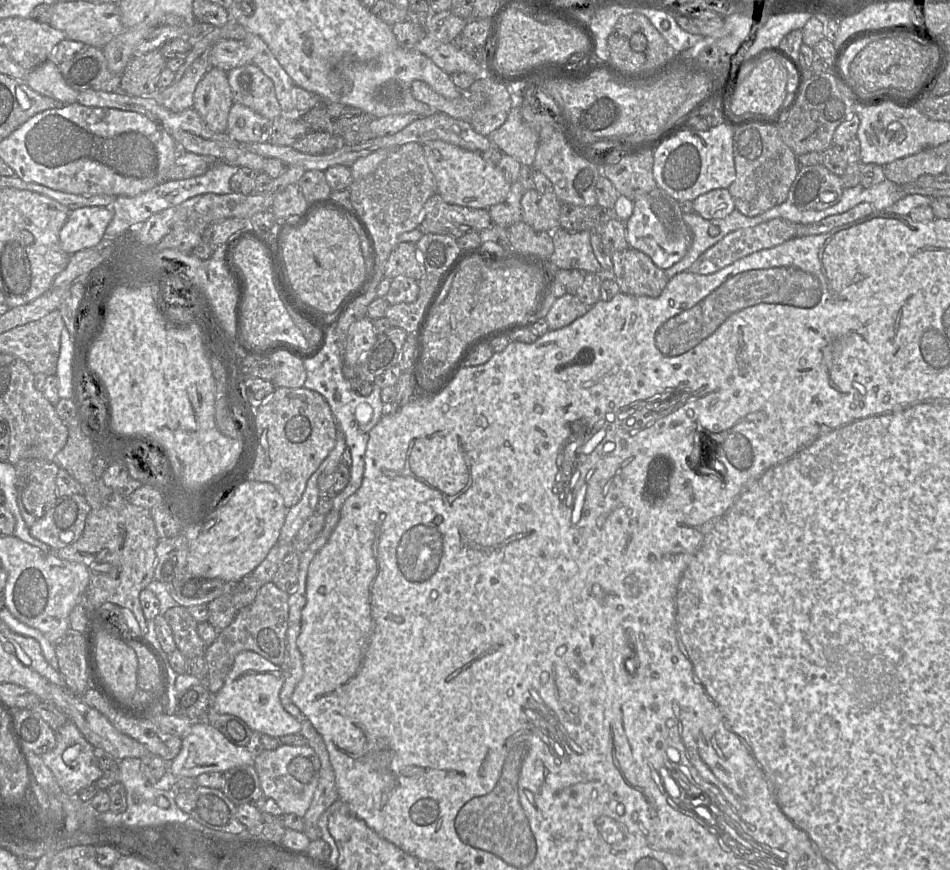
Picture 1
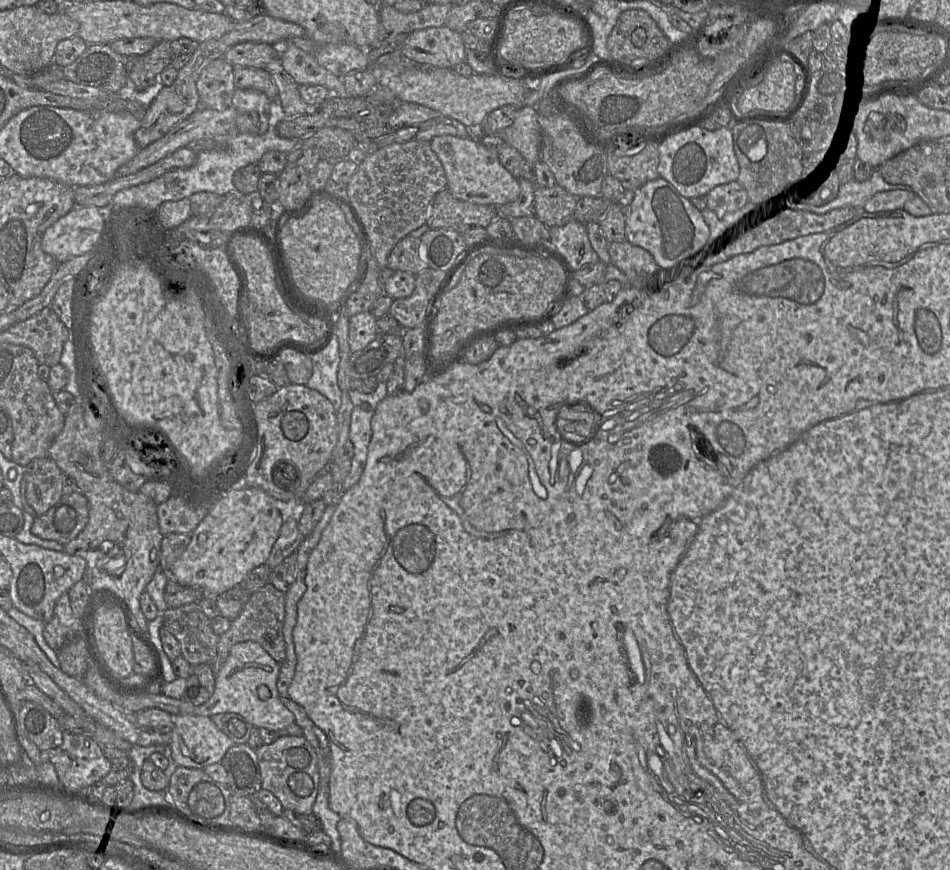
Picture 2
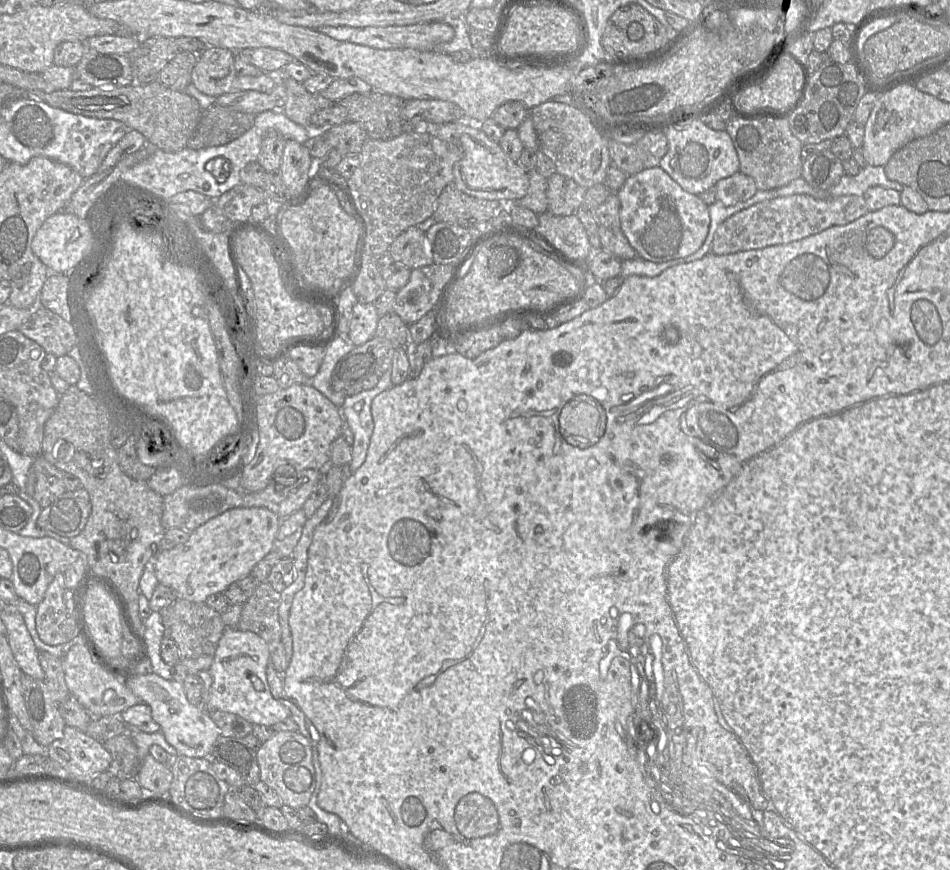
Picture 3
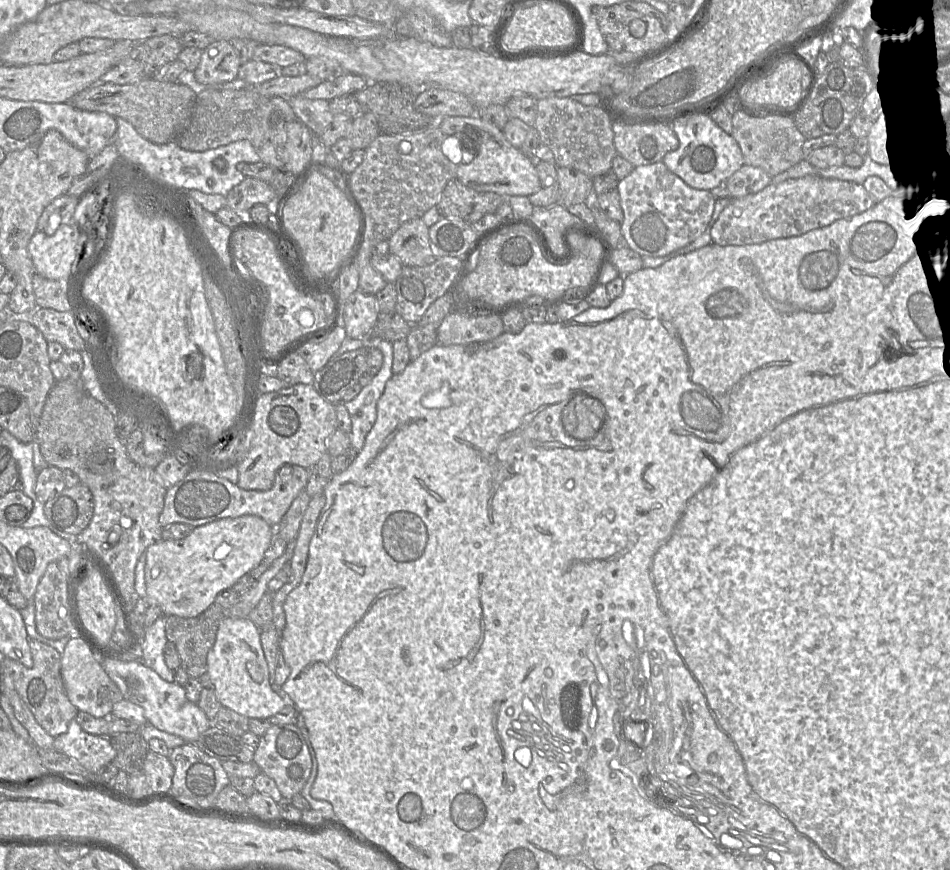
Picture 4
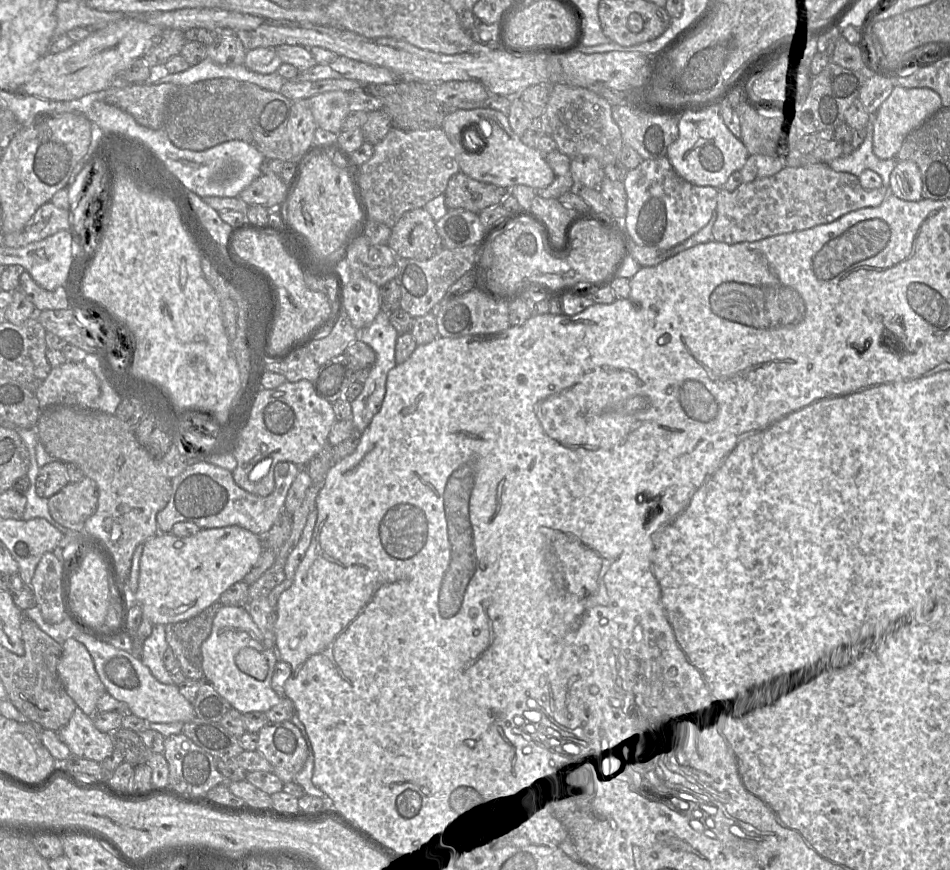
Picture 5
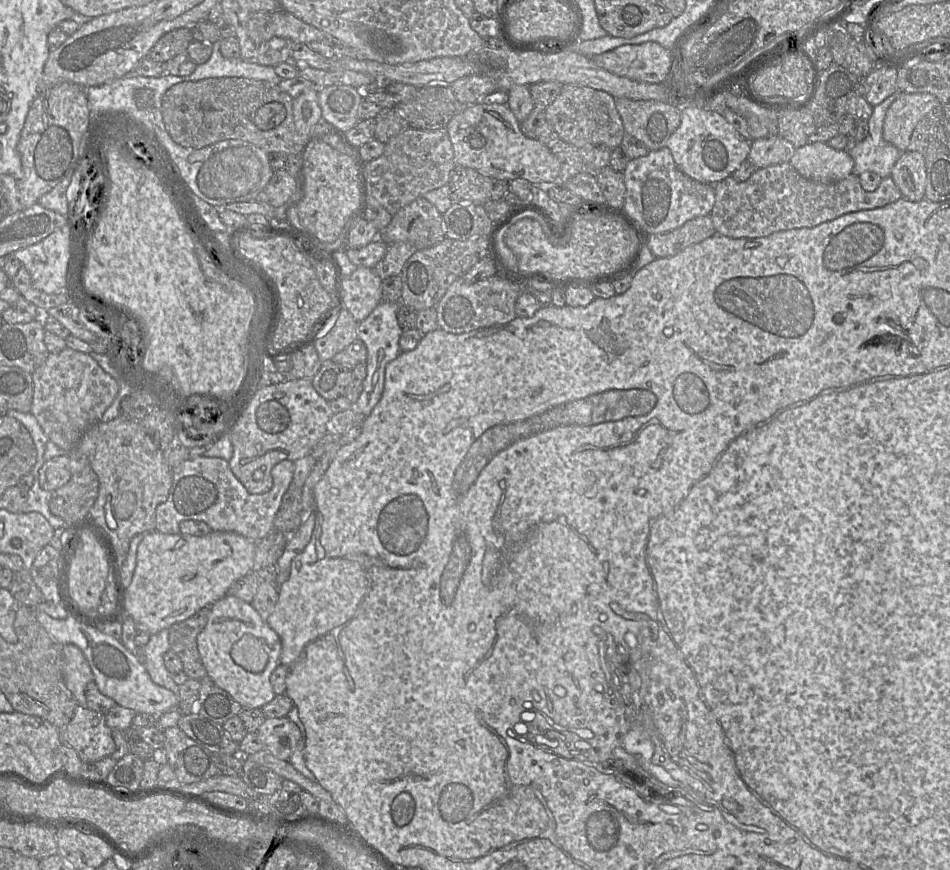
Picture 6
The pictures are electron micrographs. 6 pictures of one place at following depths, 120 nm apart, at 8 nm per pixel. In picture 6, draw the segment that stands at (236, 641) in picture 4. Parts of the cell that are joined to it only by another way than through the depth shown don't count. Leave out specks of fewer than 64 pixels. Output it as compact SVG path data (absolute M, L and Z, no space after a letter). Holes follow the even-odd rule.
M226 595L215 602L206 626L197 636L197 648L207 675L243 709L261 709L275 697L270 676L280 664L282 643L278 634L262 619L251 603L232 595ZM246 633L260 638L270 648L268 662L260 673L246 671L231 656L232 643Z

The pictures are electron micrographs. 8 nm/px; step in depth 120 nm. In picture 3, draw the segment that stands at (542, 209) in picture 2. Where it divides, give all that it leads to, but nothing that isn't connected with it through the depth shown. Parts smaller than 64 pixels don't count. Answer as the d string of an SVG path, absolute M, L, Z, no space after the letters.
M555 172L547 179L548 212L557 216L575 214L582 206L586 188Z

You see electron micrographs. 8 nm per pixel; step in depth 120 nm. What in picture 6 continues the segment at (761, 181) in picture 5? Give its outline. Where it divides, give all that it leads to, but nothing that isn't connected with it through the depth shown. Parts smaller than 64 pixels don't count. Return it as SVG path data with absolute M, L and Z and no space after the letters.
M789 162L757 168L742 182L730 175L713 186L715 203L710 213L713 225L717 233L731 238L757 238L781 230L815 227L847 213L886 206L902 197L891 176L883 178L876 190L868 192L862 188L859 177L853 173L838 181L815 181L800 175Z

